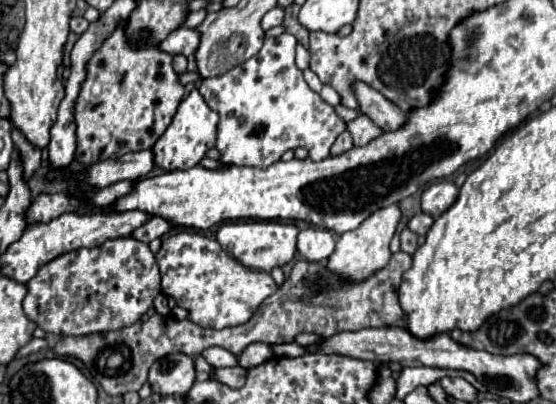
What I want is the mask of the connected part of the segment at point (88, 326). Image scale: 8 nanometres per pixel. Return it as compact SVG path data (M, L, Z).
M128 236L54 258L26 288L24 312L38 328L60 336L84 336L120 330L140 320L160 294L160 270L148 244Z

